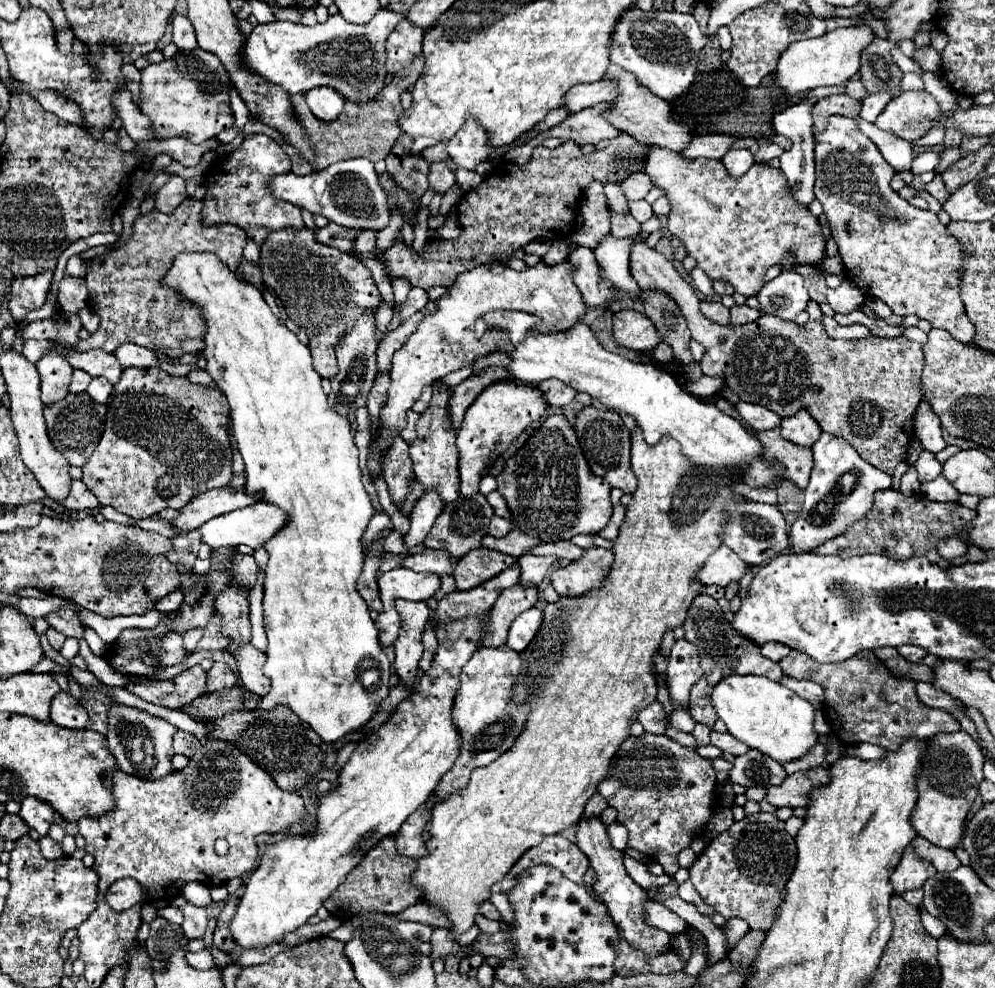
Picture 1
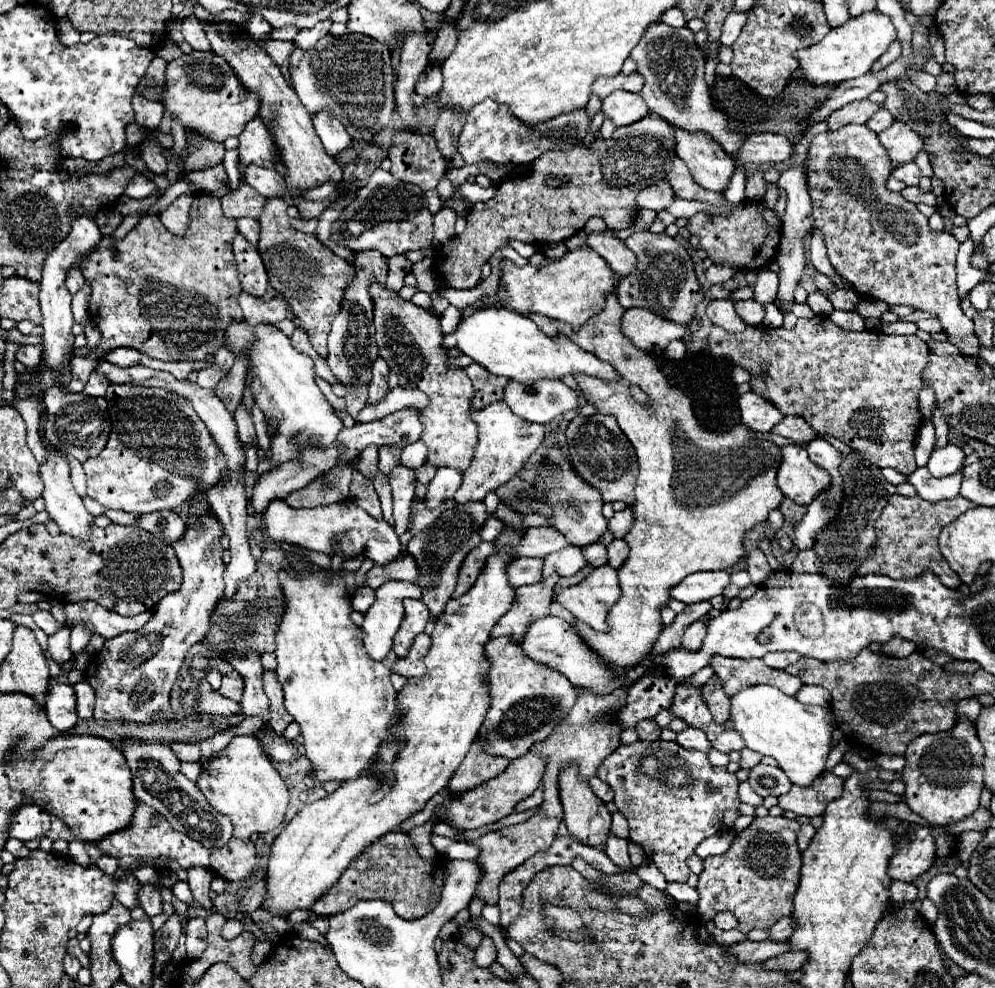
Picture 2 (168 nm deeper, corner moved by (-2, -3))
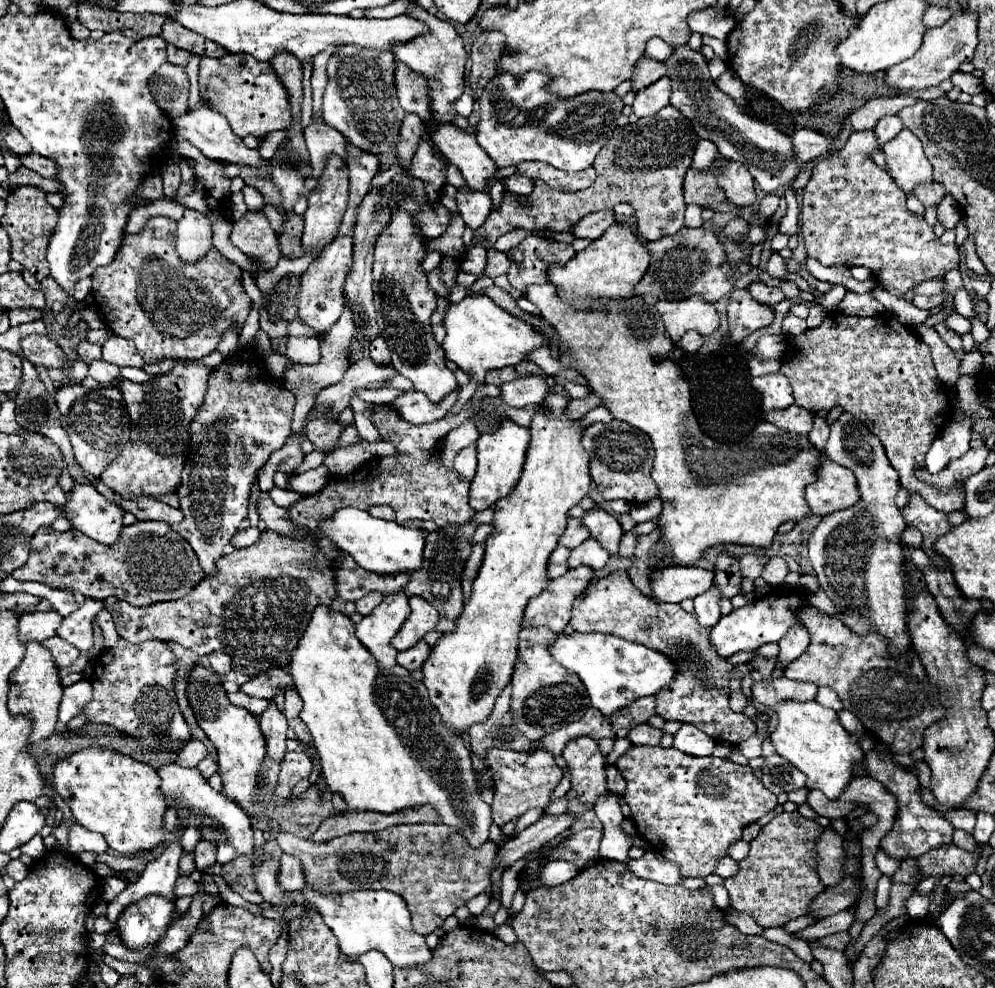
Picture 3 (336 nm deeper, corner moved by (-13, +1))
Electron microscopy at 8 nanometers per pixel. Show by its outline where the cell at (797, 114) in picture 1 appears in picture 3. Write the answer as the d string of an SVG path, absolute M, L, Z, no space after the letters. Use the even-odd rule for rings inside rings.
M962 11L958 17L950 17L942 27L928 29L924 33L924 41L920 49L906 61L896 63L884 71L884 81L892 89L926 89L936 87L944 79L948 79L954 71L960 69L962 63L968 63L978 39L976 39L976 15L970 11Z

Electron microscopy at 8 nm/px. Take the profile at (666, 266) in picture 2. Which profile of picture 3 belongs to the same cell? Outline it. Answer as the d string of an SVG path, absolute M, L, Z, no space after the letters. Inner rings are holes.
M684 227L674 235L648 241L646 249L650 253L650 265L634 289L634 295L646 301L646 305L654 305L656 301L684 301L694 295L704 297L706 303L716 303L732 291L734 271L726 261L722 243L716 233L704 227Z

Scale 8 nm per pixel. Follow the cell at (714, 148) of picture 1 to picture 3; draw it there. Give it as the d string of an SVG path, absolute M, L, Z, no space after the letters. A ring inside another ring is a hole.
M800 129L792 135L792 159L796 163L810 163L830 151L832 139L812 129Z

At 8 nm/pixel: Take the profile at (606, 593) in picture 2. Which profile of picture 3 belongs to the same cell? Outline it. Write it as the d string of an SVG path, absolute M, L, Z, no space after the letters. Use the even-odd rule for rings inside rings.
M614 571L586 587L582 597L572 605L572 627L582 633L608 633L616 635L672 657L680 663L682 671L676 681L666 685L656 697L656 713L666 721L676 719L680 723L692 723L708 733L718 743L738 745L740 741L756 733L756 725L744 713L734 713L728 707L728 681L732 665L726 659L716 657L708 647L708 633L698 625L694 613L686 613L676 603L658 603L642 595L630 581L626 571Z

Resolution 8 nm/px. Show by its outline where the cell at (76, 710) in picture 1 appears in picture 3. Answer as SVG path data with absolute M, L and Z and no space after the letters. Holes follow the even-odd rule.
M82 679L82 681L74 683L74 685L64 687L60 713L58 713L60 723L72 721L90 701L92 701L92 685L90 685L88 679Z

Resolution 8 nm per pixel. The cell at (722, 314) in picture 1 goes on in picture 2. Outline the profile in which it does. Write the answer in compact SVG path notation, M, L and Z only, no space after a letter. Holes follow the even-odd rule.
M731 299L725 301L709 301L707 305L707 317L711 319L713 325L729 331L729 333L739 333L741 329L745 329L747 325L741 321L741 317L737 317L737 311L733 307Z

